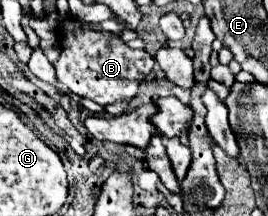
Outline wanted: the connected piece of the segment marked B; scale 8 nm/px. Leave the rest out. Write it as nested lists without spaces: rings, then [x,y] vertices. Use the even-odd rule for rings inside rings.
[[[73,17],[61,21],[59,43],[61,55],[55,63],[57,79],[75,95],[87,97],[103,107],[131,99],[137,93],[139,83],[153,73],[155,61],[147,51],[133,51],[117,35],[97,33],[91,29],[89,23],[79,23]]]

